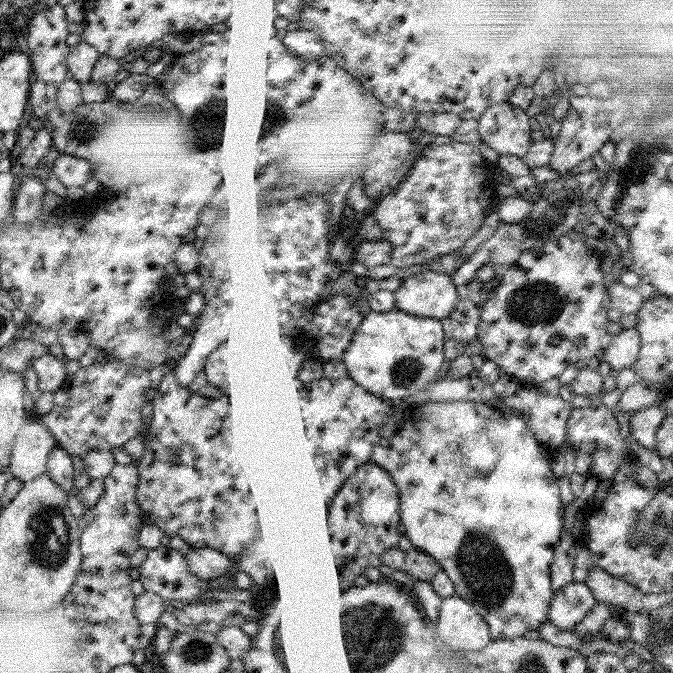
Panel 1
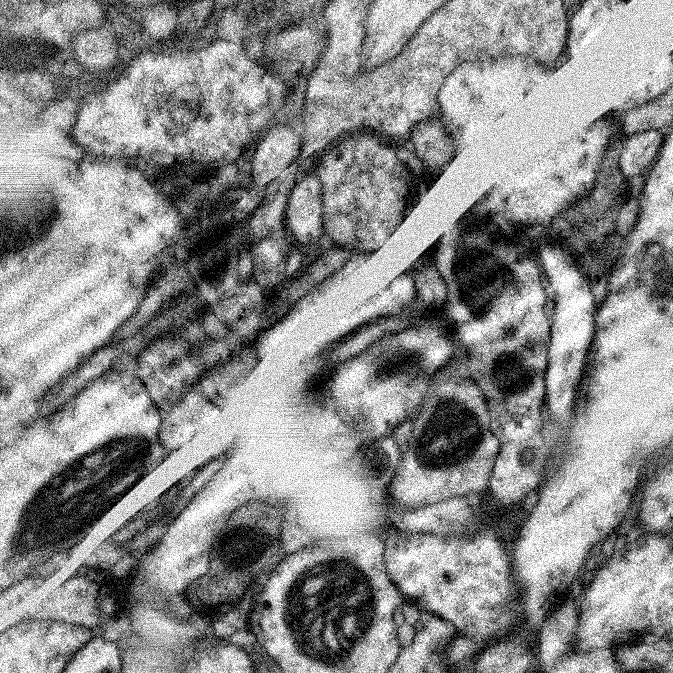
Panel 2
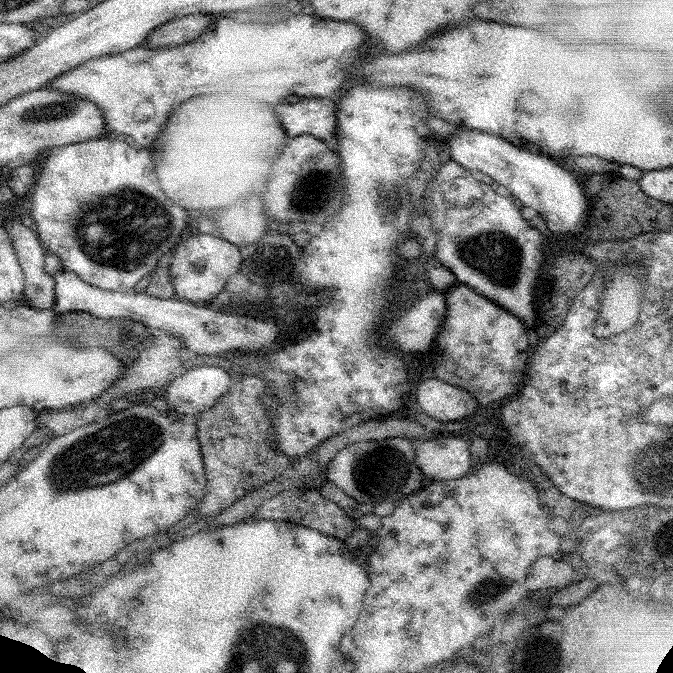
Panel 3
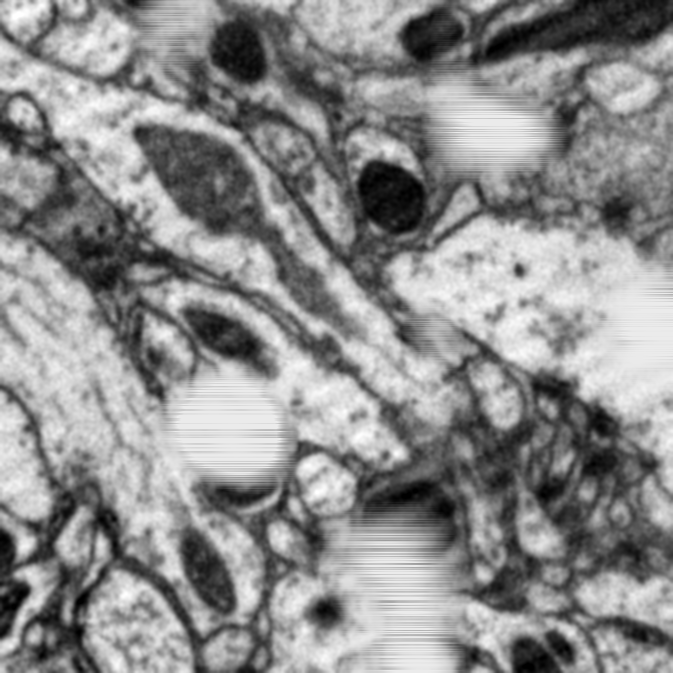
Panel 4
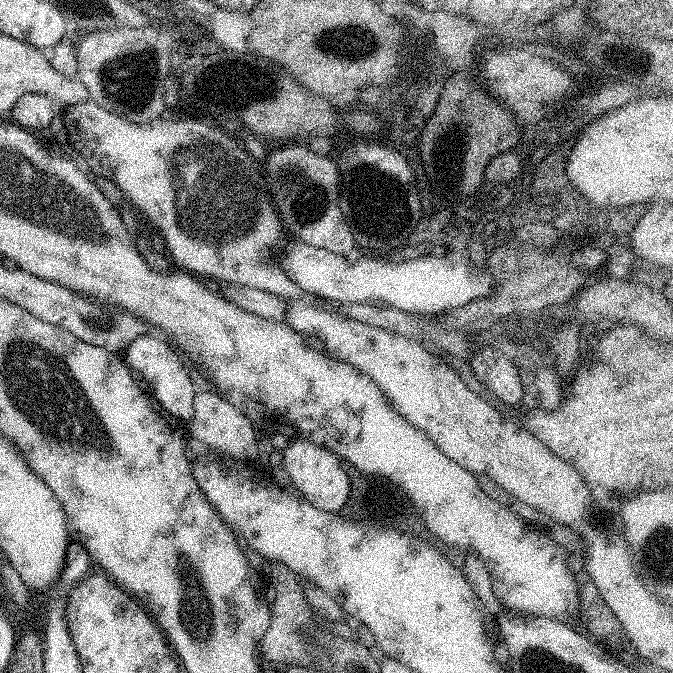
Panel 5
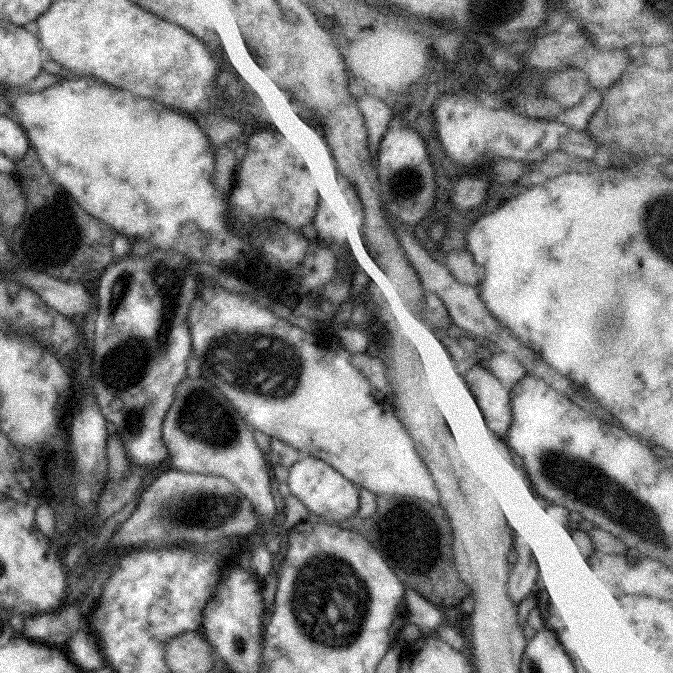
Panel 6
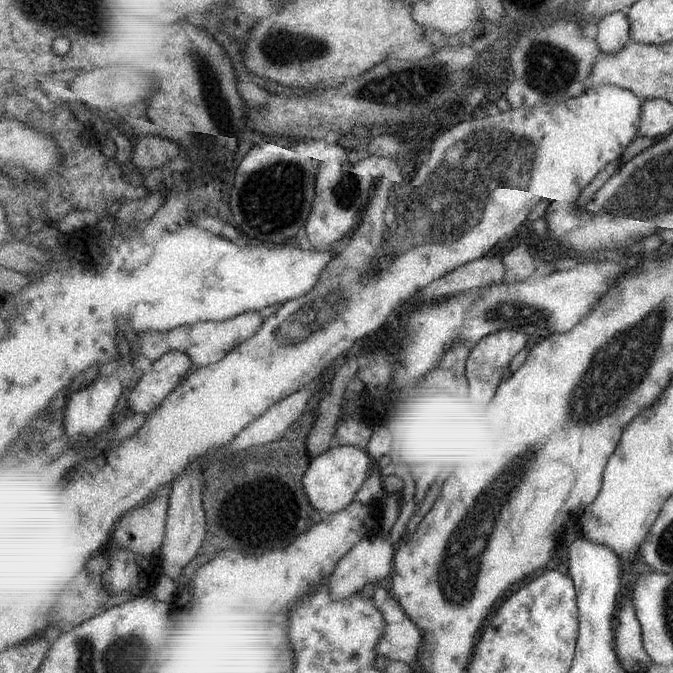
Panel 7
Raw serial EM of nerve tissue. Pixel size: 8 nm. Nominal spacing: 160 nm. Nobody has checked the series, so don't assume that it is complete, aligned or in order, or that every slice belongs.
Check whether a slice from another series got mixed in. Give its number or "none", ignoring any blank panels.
1

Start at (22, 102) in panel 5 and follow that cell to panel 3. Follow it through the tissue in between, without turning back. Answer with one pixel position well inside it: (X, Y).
(669, 186)

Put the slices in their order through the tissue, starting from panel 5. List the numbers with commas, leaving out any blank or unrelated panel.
5, 7, 4, 6, 2, 3

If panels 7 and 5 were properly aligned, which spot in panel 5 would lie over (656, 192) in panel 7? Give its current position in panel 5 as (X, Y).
(31, 188)

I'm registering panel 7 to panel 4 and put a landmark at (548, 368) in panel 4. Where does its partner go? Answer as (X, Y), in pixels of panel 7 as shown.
(109, 364)

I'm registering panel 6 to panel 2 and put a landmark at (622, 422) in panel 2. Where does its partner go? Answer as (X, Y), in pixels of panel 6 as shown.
(32, 408)

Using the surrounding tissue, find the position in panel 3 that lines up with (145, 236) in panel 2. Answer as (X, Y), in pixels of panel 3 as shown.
(314, 540)

